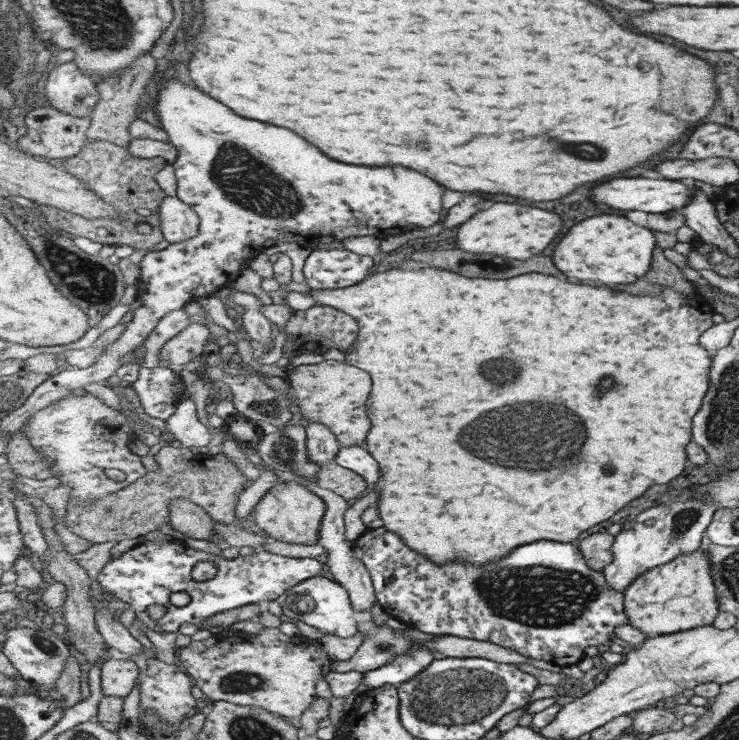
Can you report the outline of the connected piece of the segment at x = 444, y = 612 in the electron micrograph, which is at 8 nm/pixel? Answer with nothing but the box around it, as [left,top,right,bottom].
[353,526,631,665]

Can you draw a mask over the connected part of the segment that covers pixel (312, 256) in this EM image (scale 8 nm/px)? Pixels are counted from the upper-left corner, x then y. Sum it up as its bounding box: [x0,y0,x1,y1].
[303,249,373,290]

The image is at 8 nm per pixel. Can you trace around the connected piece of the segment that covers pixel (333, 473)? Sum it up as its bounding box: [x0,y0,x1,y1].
[316,462,372,500]

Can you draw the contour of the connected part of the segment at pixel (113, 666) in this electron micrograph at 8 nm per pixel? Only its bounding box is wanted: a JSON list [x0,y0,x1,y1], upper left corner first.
[101,655,142,697]

